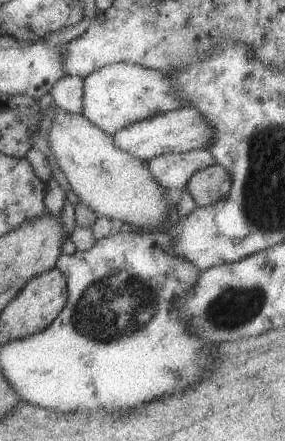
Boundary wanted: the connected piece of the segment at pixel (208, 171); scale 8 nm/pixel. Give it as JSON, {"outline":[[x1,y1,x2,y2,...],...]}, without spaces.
{"outline":[[216,163,193,173,186,189,196,206,206,207,227,198,232,186,231,175,226,168]]}

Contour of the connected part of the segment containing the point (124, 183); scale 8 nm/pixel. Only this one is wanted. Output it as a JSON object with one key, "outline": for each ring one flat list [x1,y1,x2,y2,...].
{"outline":[[58,109,50,120,42,113,39,130,48,140,58,166,81,203,94,210,98,216,122,221,127,229,158,231,157,228,168,214,169,197,168,191,164,191,152,177,147,162,119,150,111,136,93,126,82,113]]}

